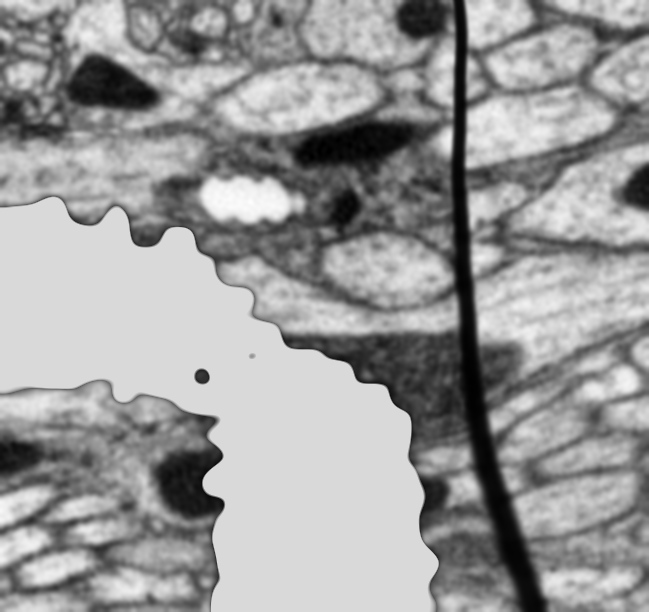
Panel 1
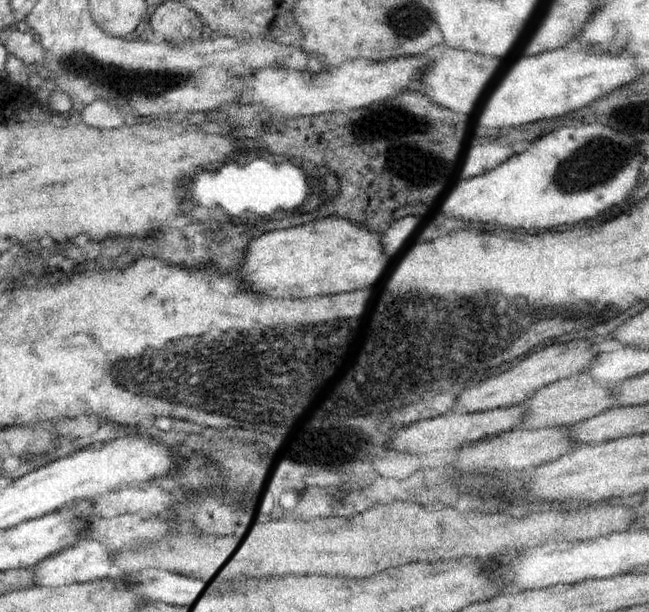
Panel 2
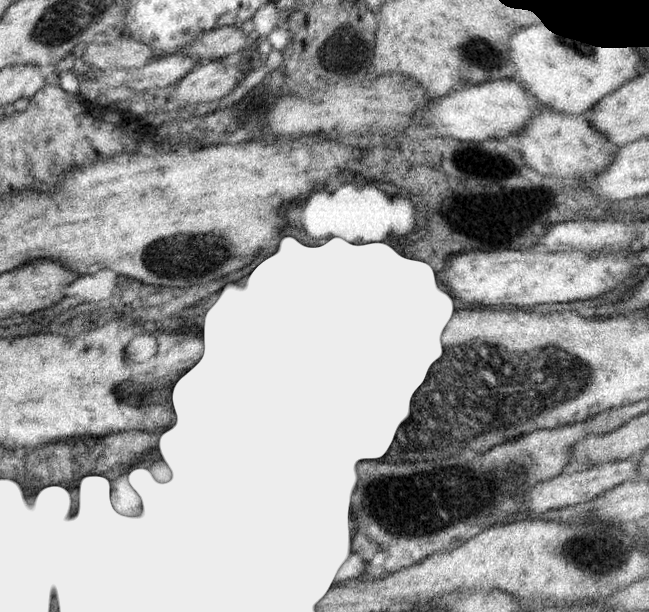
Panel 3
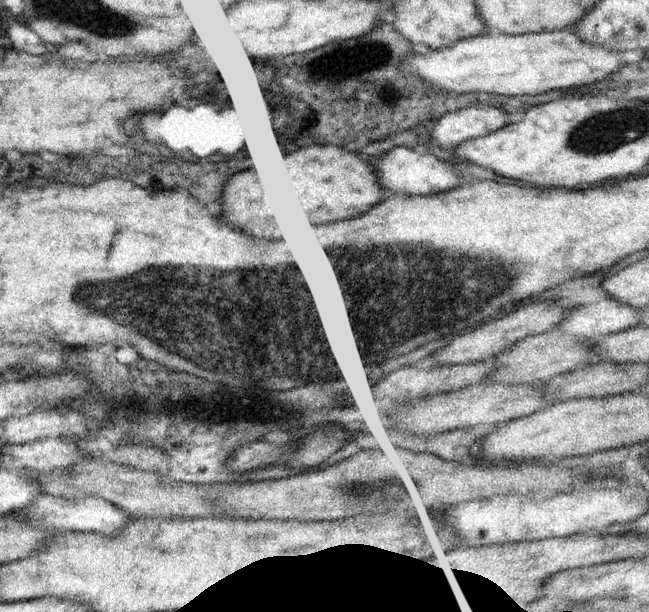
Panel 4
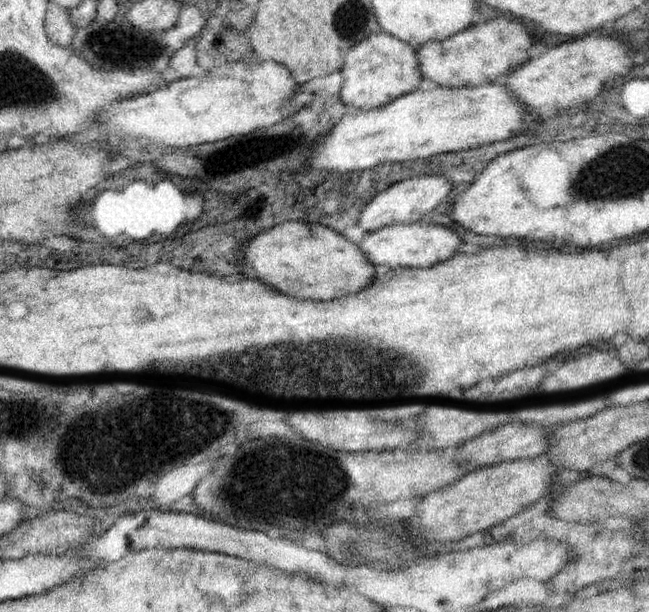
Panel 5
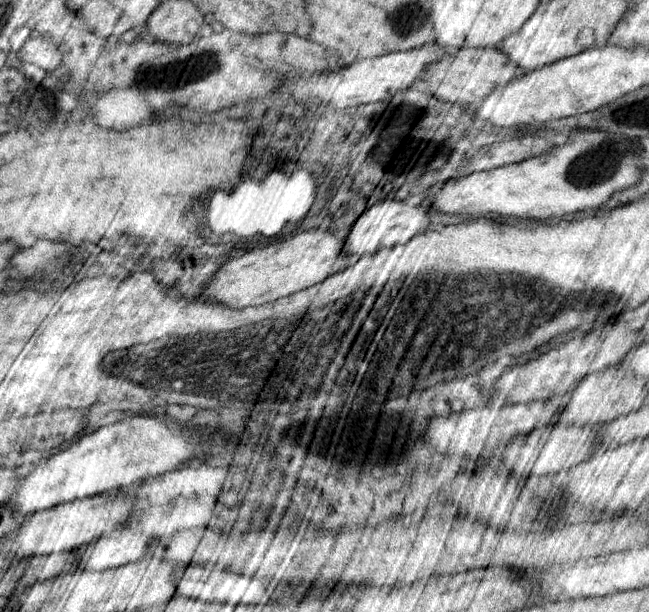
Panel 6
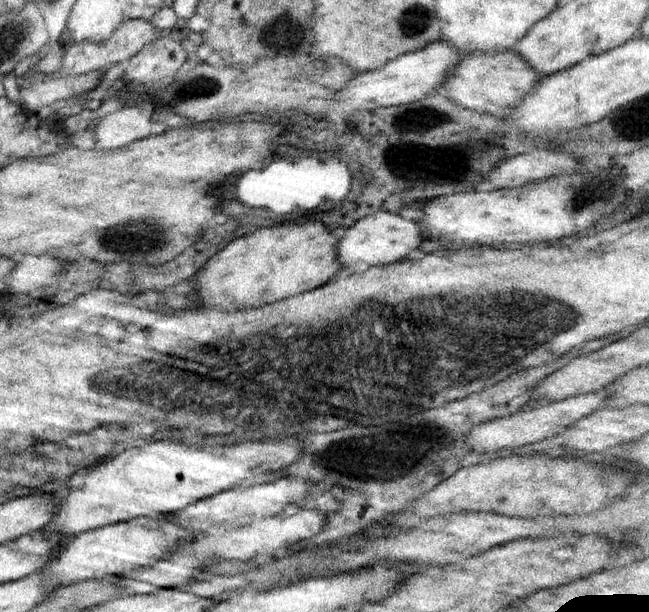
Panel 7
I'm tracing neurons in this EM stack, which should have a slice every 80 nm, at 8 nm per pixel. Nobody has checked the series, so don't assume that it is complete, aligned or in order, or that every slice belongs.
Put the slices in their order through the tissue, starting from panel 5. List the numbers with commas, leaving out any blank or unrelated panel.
5, 1, 4, 2, 6, 7, 3

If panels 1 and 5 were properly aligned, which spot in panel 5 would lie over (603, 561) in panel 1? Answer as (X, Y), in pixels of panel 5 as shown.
(558, 537)

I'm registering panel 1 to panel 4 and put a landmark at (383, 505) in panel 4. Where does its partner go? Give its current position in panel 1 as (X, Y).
(481, 568)

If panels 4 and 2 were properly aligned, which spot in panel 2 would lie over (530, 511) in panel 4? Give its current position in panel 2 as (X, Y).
(538, 560)

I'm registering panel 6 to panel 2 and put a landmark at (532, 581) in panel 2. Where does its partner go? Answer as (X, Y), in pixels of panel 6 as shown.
(531, 599)

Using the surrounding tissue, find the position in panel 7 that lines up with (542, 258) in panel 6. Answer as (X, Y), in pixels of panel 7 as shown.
(547, 281)

